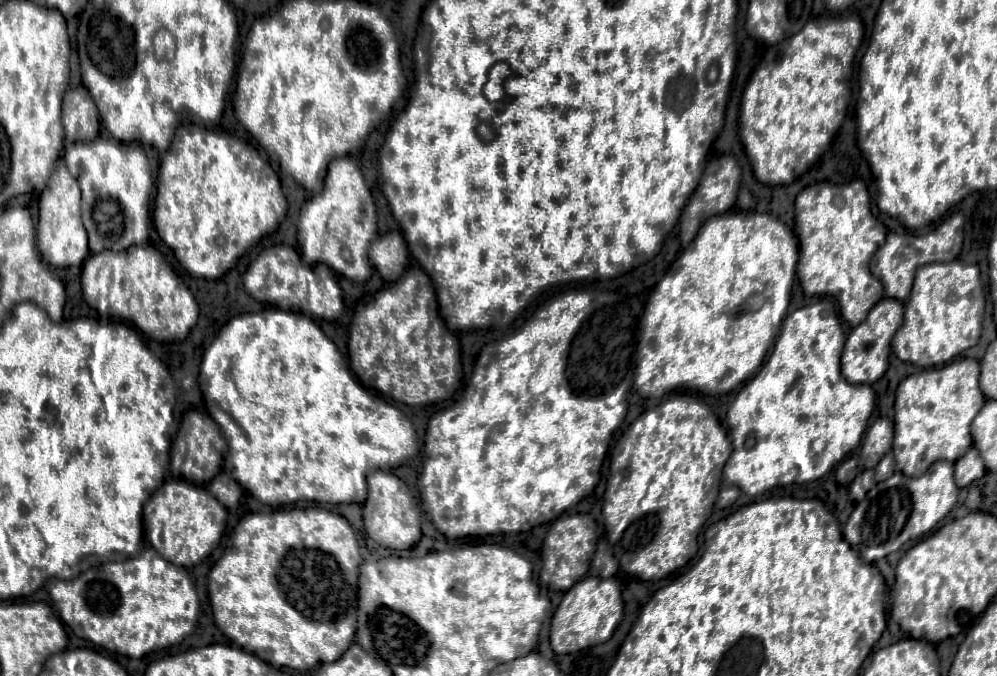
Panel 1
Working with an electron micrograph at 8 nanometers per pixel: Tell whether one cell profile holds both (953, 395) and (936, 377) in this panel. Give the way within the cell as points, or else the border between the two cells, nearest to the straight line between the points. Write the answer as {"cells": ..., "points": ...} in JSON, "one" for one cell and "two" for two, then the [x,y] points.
{"cells":"one","points":[[944,405],[931,389]]}

